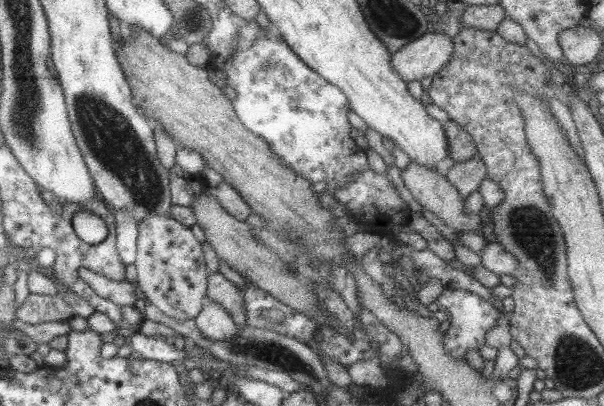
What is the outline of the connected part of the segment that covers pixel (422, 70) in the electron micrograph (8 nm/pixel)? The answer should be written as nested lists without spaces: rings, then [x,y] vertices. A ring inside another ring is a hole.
[[[429,30],[392,52],[389,62],[405,83],[420,81],[422,77],[434,75],[450,59],[452,48],[452,40],[447,35]]]

